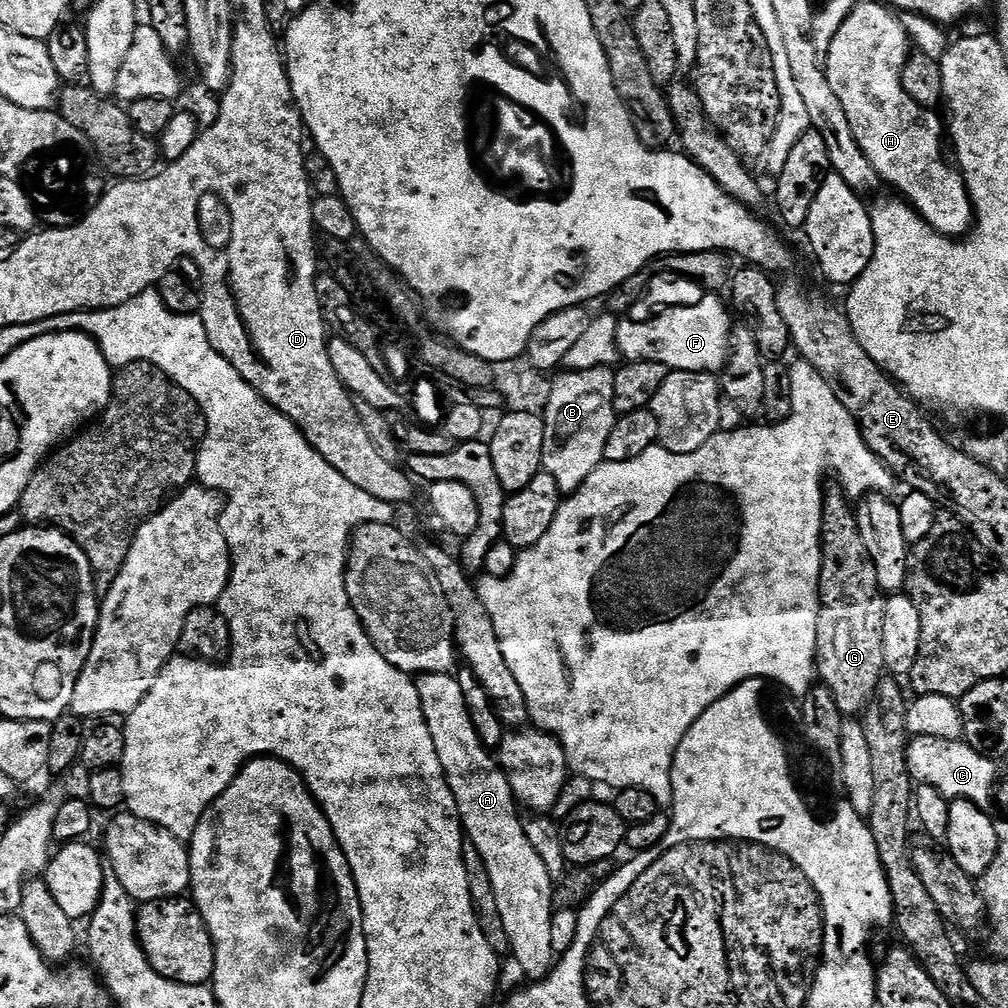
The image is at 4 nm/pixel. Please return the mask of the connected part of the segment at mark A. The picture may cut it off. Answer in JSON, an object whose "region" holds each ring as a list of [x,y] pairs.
{"region":[[[426,672],[417,675],[415,680],[414,696],[420,705],[420,714],[426,718],[430,738],[434,738],[434,750],[444,776],[448,779],[448,785],[456,803],[456,815],[460,818],[466,840],[478,848],[478,853],[485,862],[486,871],[490,874],[498,911],[509,938],[510,956],[518,959],[529,981],[543,980],[554,967],[554,953],[550,946],[554,882],[550,874],[546,874],[546,866],[542,858],[538,858],[534,846],[530,846],[530,838],[526,838],[524,820],[522,815],[520,816],[521,809],[518,807],[516,797],[512,795],[506,774],[501,770],[497,757],[478,738],[478,730],[474,730],[470,709],[466,706],[466,694],[462,694],[459,679],[446,672]]]}

